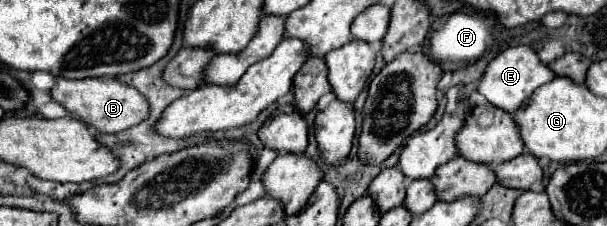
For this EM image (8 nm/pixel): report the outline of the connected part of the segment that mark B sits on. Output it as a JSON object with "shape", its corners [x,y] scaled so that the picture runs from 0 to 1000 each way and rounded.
{"shape":[[[92,345],[86,389],[86,434],[112,478],[119,513],[135,522],[145,558],[171,593],[194,593],[221,549],[231,549],[244,522],[244,451],[221,381],[211,381],[191,345],[142,345],[142,354],[112,354]]]}

